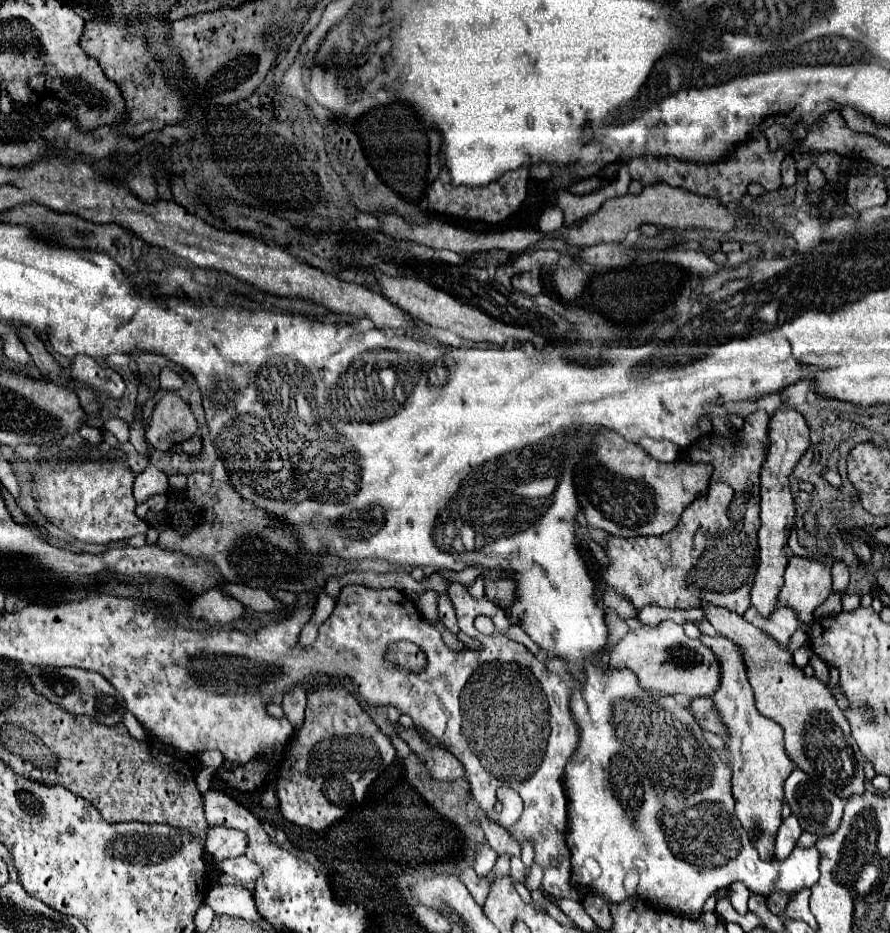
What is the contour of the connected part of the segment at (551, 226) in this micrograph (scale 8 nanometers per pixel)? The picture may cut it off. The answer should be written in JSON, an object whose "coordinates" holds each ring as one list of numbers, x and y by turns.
{"coordinates":[[551,205,543,211,541,219,539,219,539,229,547,235,547,233,553,233,557,229,563,227,563,213,559,211,557,205]]}

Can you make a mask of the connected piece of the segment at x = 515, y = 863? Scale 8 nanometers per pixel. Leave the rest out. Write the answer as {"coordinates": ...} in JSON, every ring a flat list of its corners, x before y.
{"coordinates":[[513,857,511,859,511,879,517,881,517,883,523,883,525,875,527,875,527,869,525,869,523,861,519,857]]}

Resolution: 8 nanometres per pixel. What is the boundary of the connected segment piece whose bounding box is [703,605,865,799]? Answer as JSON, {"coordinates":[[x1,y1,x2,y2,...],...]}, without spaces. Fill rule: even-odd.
{"coordinates":[[705,605,703,613,717,633,739,647,747,667,747,677,753,683,757,711,783,727,785,751,791,761,813,779,825,781,829,789,841,799,861,795,865,791,863,755,853,741,849,723,843,711,837,707,837,701,827,685,817,677,807,677,803,669,793,663,793,657,787,649,781,649,773,637,747,623,741,615,715,605]]}

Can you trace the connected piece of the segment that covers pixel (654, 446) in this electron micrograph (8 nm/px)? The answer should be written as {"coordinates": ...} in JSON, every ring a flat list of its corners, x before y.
{"coordinates":[[645,437,645,439,639,441,639,445,641,445,651,457,655,457,657,461,671,463,671,461,675,461,677,455,679,455,679,447,673,445,673,443,669,443,669,441,655,441,655,439,647,439,647,437]]}

